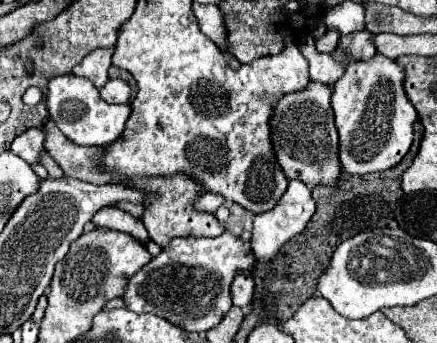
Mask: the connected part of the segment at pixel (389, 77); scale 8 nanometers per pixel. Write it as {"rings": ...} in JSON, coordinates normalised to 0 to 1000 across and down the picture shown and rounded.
{"rings":[[[860,157],[838,181],[801,181],[787,222],[764,245],[760,315],[778,391],[778,472],[796,507],[874,501],[906,484],[943,420],[943,356],[957,344],[920,257],[920,198]]]}

